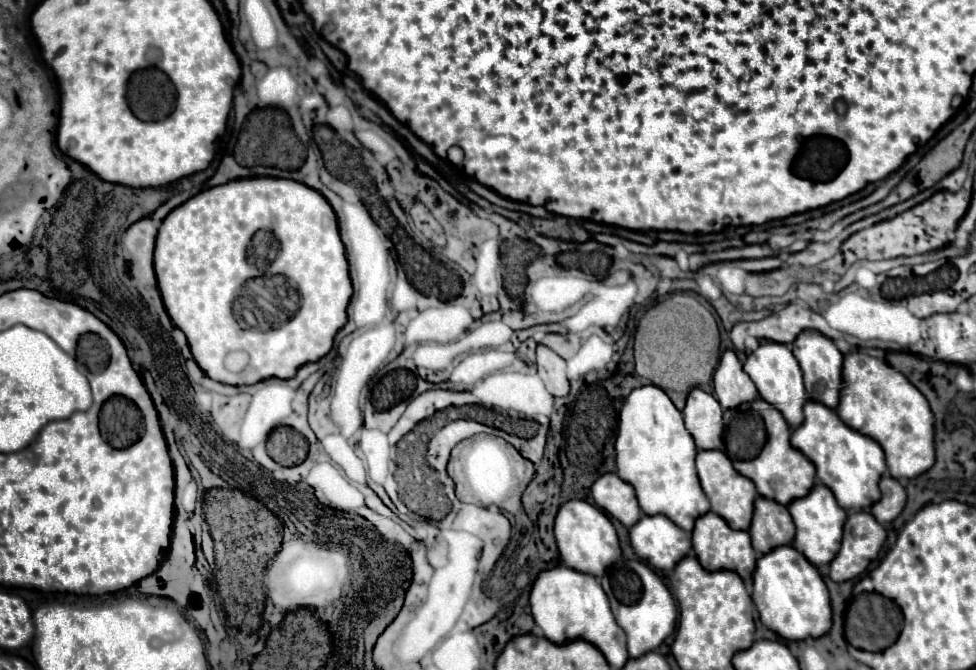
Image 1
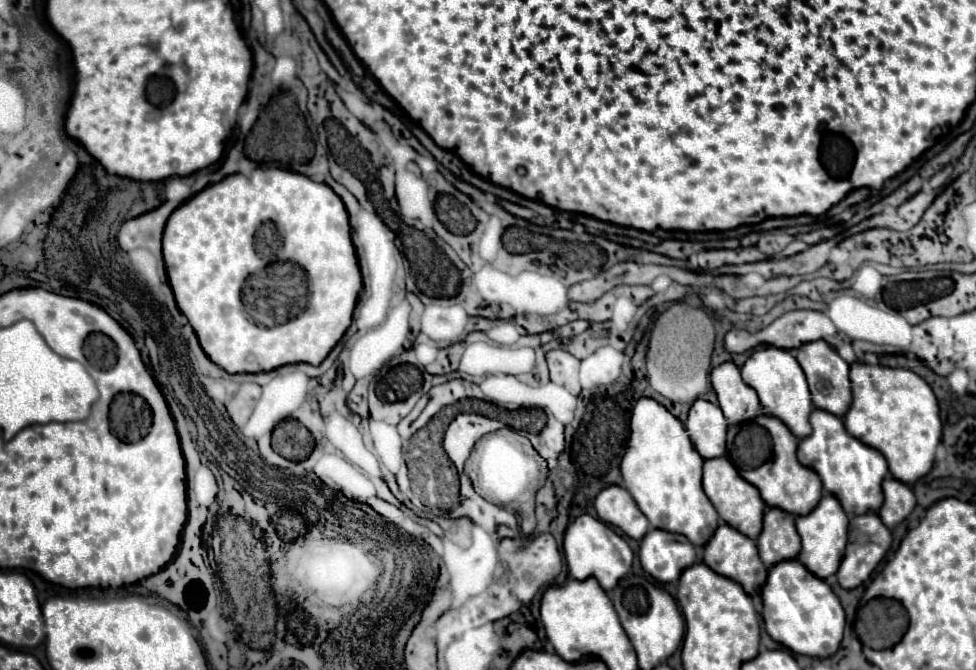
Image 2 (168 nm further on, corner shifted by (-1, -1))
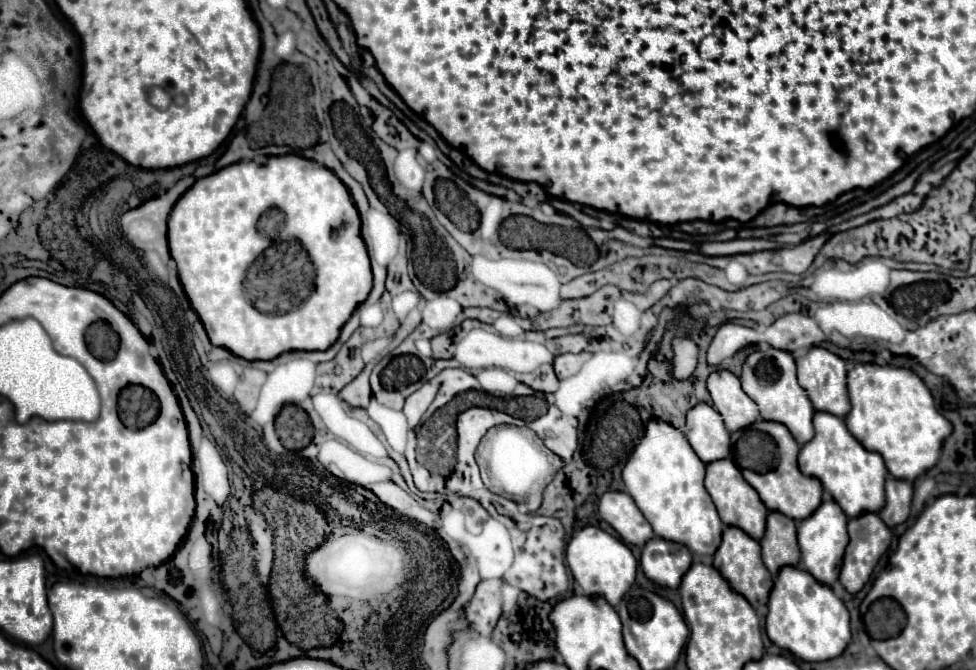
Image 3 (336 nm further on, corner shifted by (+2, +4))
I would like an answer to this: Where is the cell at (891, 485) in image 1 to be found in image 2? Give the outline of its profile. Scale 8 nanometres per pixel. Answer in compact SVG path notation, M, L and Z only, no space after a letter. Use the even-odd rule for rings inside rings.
M890 475L884 479L882 487L884 487L886 499L880 509L880 519L882 519L882 523L886 523L886 527L892 529L912 513L912 509L916 505L916 497L908 485L904 485L902 481L898 481Z

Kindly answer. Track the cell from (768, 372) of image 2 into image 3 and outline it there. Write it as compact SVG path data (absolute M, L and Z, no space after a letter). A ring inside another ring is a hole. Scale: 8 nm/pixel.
M761 346L759 350L751 352L743 364L741 386L755 400L755 404L759 406L759 412L765 420L785 424L801 446L813 438L815 432L811 426L811 418L813 418L815 410L811 406L811 400L807 398L807 392L797 382L795 358L789 352L777 350L771 346Z

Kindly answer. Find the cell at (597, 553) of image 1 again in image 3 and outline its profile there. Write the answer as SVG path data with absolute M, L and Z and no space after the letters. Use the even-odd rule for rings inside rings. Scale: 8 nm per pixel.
M583 526L571 536L567 544L567 564L583 594L603 596L611 606L615 606L631 588L637 572L637 560L631 550L619 538L607 534L597 526Z

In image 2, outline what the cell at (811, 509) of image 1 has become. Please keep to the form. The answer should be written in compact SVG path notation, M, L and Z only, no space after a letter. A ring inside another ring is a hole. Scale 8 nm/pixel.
M824 495L814 511L808 515L796 517L796 529L802 537L802 551L798 555L798 561L814 573L818 579L826 579L834 575L840 567L840 561L844 557L844 549L848 543L848 517L842 511L842 505L832 495Z

